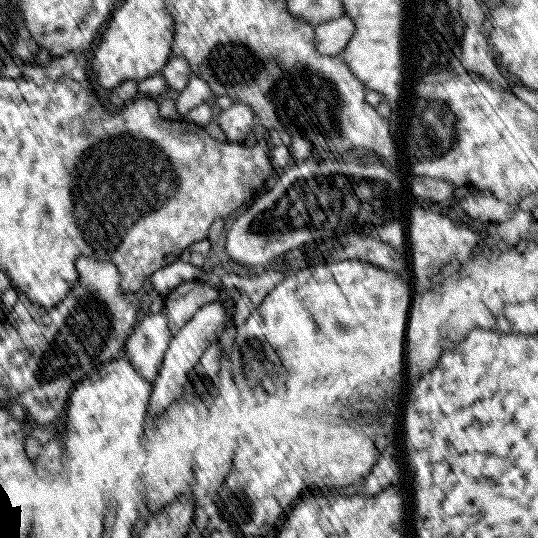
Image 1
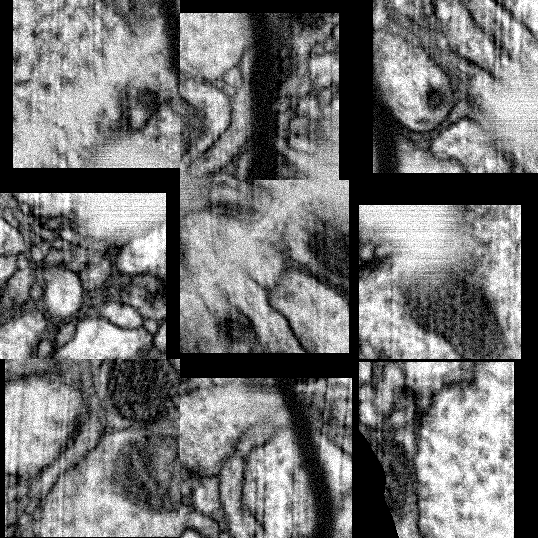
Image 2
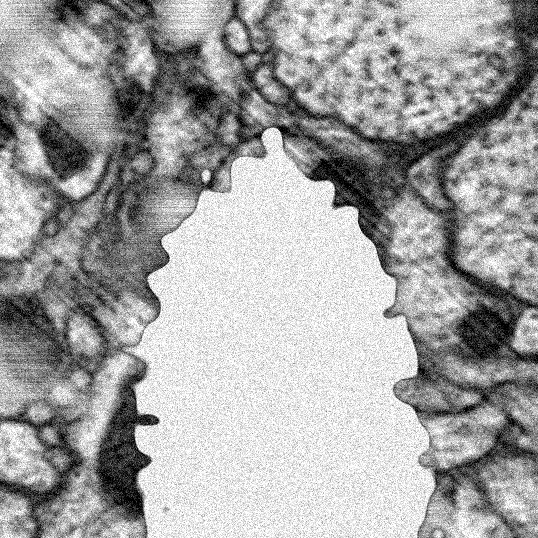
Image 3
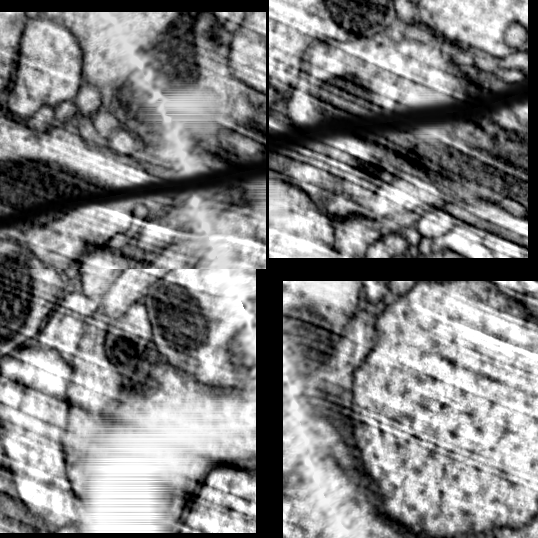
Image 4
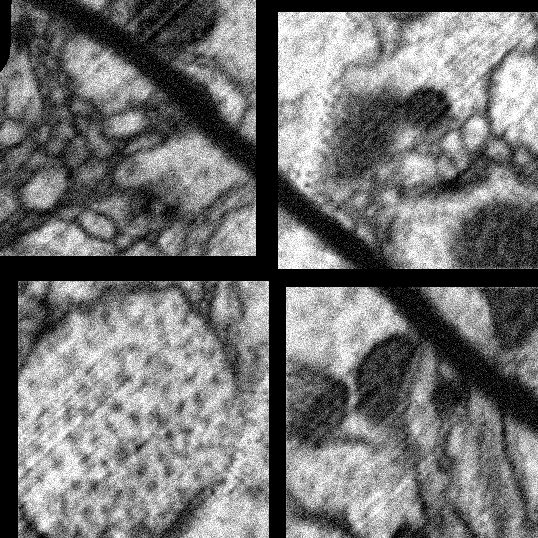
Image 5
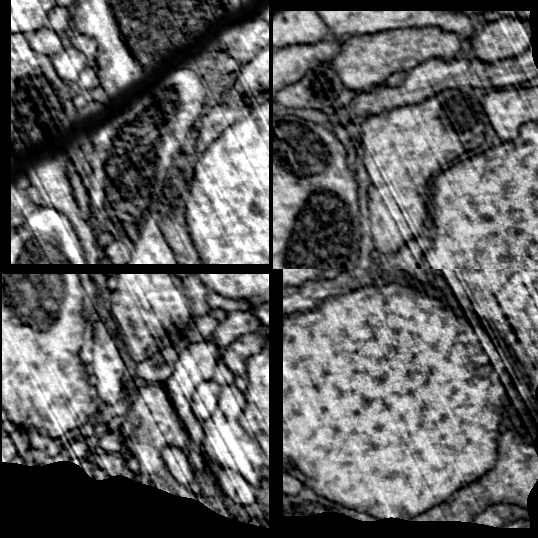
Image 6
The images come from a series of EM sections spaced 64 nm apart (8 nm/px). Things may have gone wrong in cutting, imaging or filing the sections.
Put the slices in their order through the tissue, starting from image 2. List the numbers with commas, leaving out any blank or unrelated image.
2, 5, 1, 6, 3, 4

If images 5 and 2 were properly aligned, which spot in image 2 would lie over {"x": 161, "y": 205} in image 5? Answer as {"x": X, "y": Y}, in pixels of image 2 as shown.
{"x": 183, "y": 467}

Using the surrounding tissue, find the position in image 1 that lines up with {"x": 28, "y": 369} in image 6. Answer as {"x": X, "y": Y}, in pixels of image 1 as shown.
{"x": 488, "y": 129}

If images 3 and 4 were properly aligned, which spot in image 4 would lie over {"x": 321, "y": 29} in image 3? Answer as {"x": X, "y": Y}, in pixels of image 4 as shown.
{"x": 467, "y": 336}

